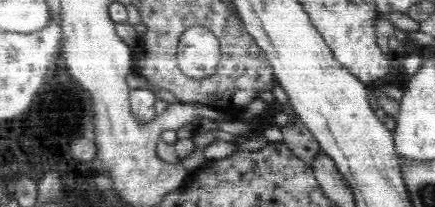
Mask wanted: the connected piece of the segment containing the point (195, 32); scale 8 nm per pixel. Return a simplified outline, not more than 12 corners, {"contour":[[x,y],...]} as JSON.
{"contour":[[206,27],[188,28],[177,45],[184,75],[214,74],[221,50]]}

